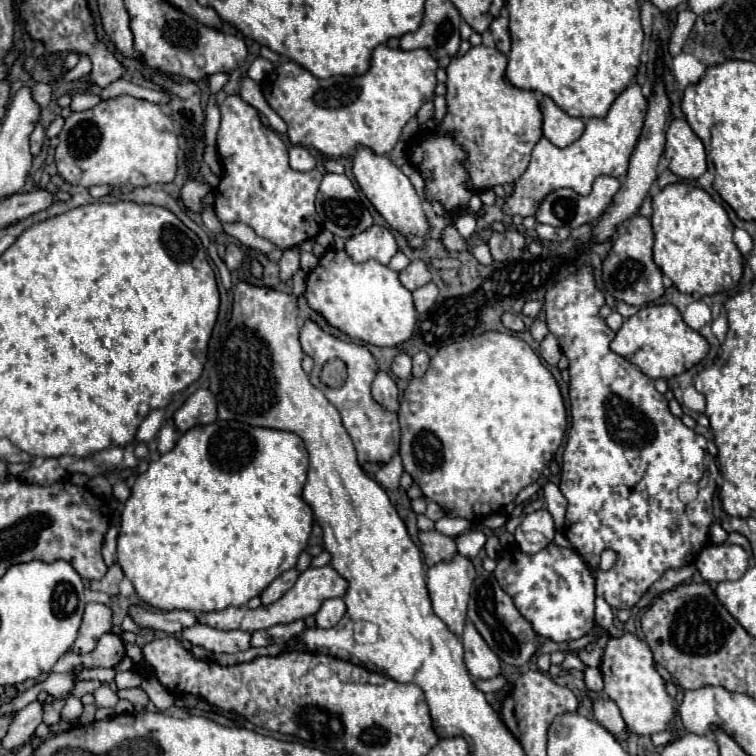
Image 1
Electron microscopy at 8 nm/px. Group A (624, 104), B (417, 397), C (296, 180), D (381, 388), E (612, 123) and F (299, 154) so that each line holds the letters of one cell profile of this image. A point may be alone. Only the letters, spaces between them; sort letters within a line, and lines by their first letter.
A E
B
C
D
F

